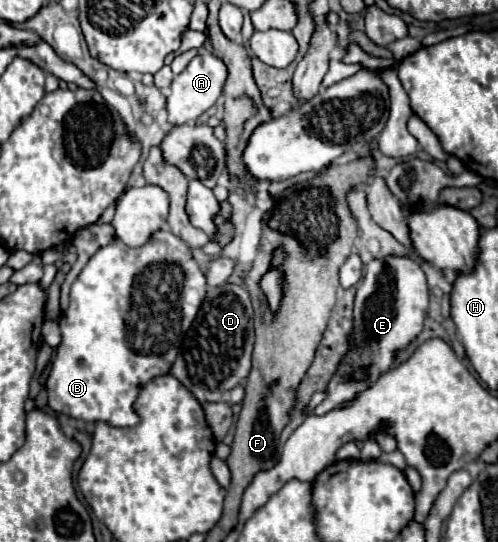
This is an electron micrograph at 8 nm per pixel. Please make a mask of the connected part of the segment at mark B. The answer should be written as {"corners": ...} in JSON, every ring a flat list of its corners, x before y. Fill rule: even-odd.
{"corners":[[158,231,154,233,154,237,150,237,150,241,142,247,128,247,124,245,122,241,114,239,110,245,102,247,96,251,96,255,92,255,92,259,86,263,86,267,82,269,82,273,78,275,78,279,74,281,72,285,72,291,70,291,70,307,62,313,62,317,58,319,58,325,60,325,60,333,62,333,62,341,58,345,58,353,56,353,56,359,52,363,52,371,46,379,46,391,48,391,48,407,58,413,58,415,68,415,68,417,74,417,74,419,82,419,86,423,96,423,96,421,104,421,112,427,134,427,140,423,140,415,134,411,134,403,142,391,142,387,152,381,154,377,160,377,160,375,168,375,176,357,178,357,178,351,180,351,180,343,182,343,182,337,184,333,190,329,202,301,204,301,204,295,206,295,206,279,204,279,204,273,200,271,196,259,192,257,192,251,190,247,180,239,176,237,172,231]]}

